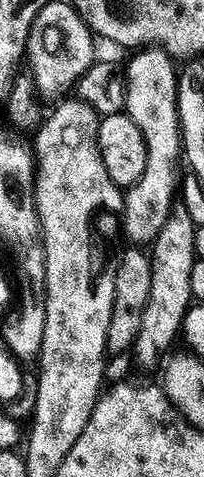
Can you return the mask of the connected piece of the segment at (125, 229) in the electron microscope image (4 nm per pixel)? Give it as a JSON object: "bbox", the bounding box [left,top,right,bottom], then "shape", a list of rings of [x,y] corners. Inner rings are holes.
{"bbox":[121,46,184,245],"shape":[[[158,46],[139,49],[125,63],[127,105],[125,113],[141,129],[145,137],[145,173],[132,187],[126,188],[125,206],[121,216],[121,231],[135,245],[154,244],[157,233],[173,214],[177,192],[181,187],[179,161],[184,158],[183,137],[180,131],[178,101],[176,99],[177,67],[172,56]]]}

